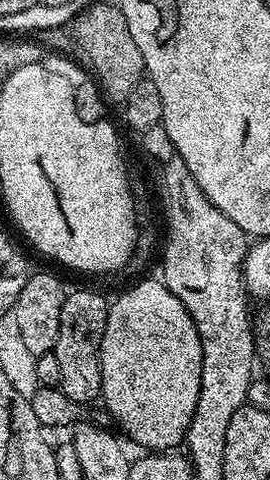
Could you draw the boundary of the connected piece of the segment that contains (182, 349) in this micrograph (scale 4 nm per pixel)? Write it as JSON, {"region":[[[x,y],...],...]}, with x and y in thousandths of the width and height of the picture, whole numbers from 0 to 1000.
{"region":[[[604,583],[519,585],[493,602],[474,602],[433,627],[419,625],[400,640],[393,665],[393,690],[378,698],[378,723],[370,725],[370,771],[378,773],[378,838],[400,850],[400,860],[459,892],[456,908],[522,927],[533,940],[637,940],[652,925],[678,921],[696,906],[696,892],[719,873],[719,848],[733,848],[733,815],[748,806],[748,715],[733,706],[733,690],[674,631],[626,602],[607,596]]]}

